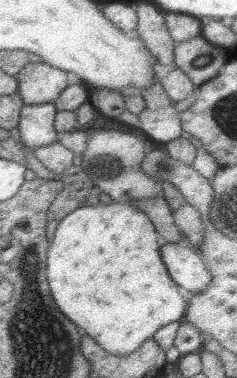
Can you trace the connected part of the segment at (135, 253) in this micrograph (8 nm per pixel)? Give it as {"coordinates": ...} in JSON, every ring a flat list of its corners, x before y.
{"coordinates":[[130,203,82,207,68,213,58,223,46,253,46,283,58,311,80,327,84,335,90,335,104,351,120,357,134,353,158,329,182,321,188,309,188,301,178,295,178,285,168,277,166,265,162,263,160,247,164,243,144,213,136,211]]}

